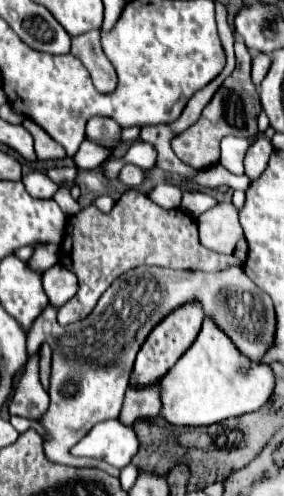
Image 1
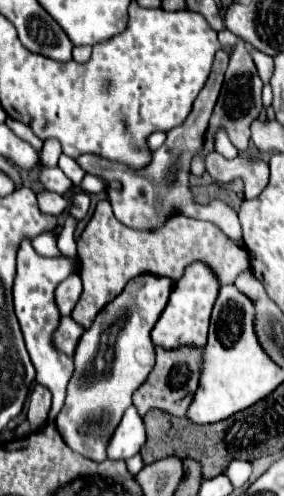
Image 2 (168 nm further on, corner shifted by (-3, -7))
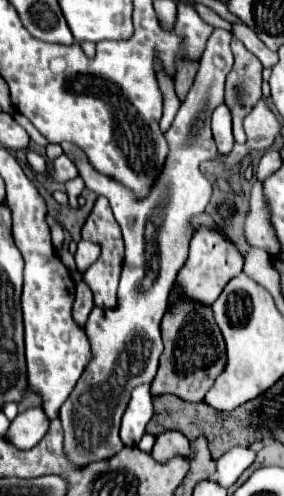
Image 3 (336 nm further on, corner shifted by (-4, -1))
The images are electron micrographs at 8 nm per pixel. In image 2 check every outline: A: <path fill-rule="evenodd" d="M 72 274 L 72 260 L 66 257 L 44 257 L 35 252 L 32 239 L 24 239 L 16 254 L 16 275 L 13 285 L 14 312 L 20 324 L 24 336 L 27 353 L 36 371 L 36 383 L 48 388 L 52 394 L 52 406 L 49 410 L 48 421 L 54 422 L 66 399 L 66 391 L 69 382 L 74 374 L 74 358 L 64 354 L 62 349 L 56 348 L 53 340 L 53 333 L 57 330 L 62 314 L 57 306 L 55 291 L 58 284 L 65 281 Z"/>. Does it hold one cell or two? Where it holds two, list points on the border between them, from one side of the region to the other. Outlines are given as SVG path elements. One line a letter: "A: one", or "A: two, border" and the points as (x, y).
A: one

